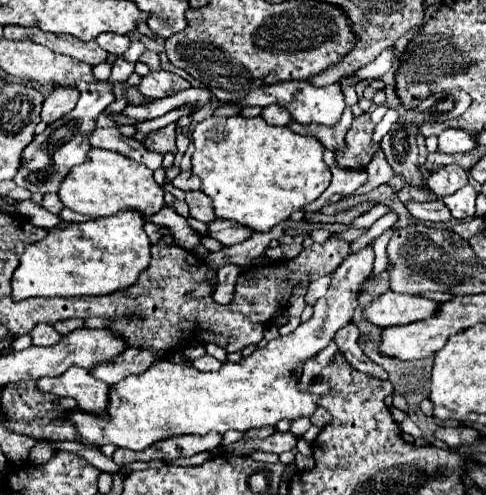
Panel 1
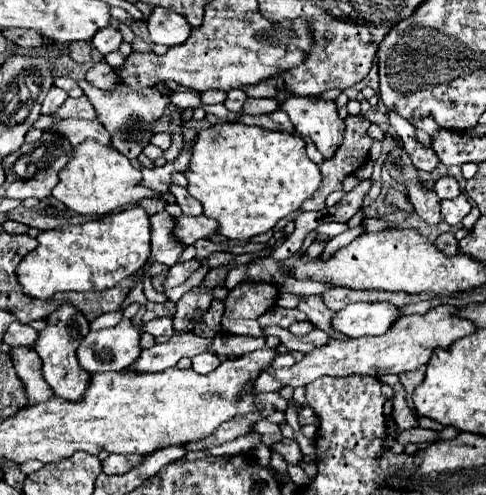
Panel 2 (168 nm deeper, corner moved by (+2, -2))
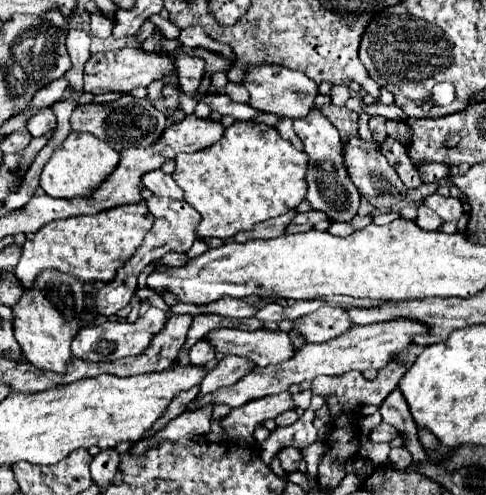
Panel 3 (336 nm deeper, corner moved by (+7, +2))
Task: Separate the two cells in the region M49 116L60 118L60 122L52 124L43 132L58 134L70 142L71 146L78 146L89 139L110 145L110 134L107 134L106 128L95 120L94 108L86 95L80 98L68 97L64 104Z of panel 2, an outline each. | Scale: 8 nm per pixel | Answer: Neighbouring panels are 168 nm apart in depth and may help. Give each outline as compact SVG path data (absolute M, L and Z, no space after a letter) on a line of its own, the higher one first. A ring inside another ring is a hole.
M83 95L80 98L67 98L57 111L49 114L52 118L64 119L95 119L95 111L90 100Z
M64 119L44 131L51 134L58 134L70 142L71 146L78 146L81 142L92 141L100 142L104 145L110 145L110 134L107 134L106 128L100 125L95 119Z

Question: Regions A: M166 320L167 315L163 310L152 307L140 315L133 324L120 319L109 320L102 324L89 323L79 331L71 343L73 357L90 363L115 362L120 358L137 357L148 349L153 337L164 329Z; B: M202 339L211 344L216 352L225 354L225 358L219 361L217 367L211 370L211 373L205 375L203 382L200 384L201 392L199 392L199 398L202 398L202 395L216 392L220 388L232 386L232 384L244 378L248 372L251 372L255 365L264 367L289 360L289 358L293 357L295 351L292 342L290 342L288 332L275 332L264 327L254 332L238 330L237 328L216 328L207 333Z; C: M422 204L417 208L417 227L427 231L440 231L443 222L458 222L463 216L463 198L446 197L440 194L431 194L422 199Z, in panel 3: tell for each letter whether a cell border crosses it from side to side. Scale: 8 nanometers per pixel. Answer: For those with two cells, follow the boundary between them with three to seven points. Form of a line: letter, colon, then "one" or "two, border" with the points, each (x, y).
A: one
B: two, border (225, 355), (241, 355), (256, 364)
C: two, border (422, 204), (433, 212), (444, 220)

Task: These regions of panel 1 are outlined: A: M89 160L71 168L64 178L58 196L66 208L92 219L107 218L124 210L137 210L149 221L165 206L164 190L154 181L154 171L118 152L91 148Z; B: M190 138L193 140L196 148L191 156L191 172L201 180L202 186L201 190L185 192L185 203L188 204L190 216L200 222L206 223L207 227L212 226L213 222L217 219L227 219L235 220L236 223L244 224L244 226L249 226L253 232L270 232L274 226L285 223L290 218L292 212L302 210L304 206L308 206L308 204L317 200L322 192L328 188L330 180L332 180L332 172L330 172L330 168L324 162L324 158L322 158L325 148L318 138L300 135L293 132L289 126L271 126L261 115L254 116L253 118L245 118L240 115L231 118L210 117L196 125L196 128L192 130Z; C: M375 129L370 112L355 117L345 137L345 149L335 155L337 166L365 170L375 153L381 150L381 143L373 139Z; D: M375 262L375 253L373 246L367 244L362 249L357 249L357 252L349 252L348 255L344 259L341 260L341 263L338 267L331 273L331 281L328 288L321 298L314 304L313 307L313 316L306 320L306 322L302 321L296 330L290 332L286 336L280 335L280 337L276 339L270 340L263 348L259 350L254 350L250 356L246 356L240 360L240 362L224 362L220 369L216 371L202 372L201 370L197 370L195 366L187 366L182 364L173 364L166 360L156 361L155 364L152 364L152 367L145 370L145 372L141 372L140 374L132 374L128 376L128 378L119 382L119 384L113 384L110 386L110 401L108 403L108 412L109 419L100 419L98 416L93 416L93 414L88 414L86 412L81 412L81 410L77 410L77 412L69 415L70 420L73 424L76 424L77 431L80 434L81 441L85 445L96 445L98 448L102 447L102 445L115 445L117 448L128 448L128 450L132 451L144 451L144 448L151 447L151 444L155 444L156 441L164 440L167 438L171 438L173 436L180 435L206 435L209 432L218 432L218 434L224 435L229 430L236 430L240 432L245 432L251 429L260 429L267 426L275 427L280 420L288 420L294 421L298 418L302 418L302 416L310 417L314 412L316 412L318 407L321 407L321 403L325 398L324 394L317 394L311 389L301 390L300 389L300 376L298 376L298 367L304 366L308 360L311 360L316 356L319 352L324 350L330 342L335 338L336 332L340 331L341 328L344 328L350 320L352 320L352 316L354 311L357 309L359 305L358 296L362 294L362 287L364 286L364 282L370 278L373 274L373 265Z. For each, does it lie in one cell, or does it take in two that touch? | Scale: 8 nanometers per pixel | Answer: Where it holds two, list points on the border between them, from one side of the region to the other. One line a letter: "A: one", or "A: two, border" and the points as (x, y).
A: one
B: two, border (200, 190), (211, 200), (213, 212), (217, 218)
C: one
D: one

